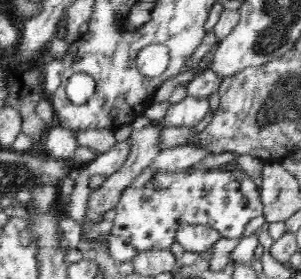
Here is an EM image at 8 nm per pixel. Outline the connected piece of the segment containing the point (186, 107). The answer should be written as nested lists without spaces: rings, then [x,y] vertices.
[[[185,96],[181,102],[175,102],[167,109],[165,119],[169,126],[195,127],[208,111],[208,100]]]

